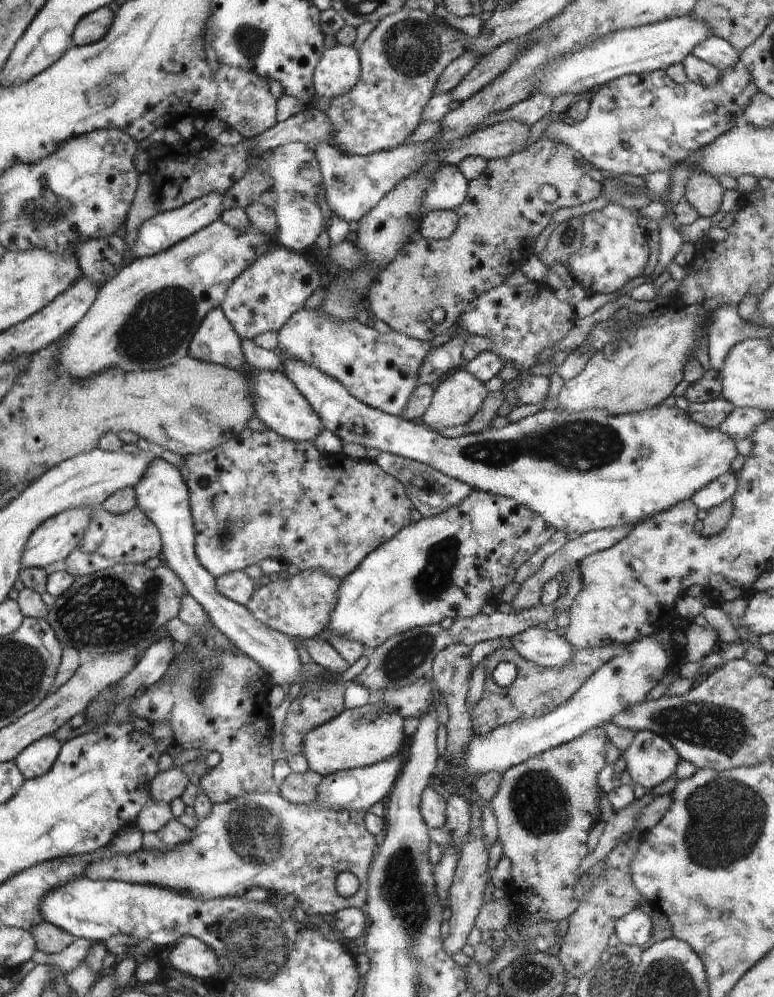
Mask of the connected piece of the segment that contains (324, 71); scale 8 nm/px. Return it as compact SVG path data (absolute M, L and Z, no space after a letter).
M337 45L323 52L314 70L315 92L336 98L350 92L358 82L361 62L354 47Z

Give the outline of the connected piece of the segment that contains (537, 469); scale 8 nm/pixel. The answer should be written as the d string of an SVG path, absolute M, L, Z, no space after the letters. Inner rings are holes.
M284 354L280 356L283 373L307 397L326 428L341 440L424 463L473 489L514 499L540 515L550 527L568 534L638 524L666 509L674 508L675 504L690 499L699 488L730 472L730 465L738 455L734 438L720 429L698 424L688 411L676 405L657 405L644 412L621 415L600 409L568 412L559 406L551 410L542 408L536 414L509 423L504 428L488 426L479 433L446 438L421 421L404 420L356 400L341 382L299 358L284 357Z

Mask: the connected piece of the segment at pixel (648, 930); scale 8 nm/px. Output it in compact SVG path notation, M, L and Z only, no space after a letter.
M636 908L616 921L615 933L621 943L644 949L652 942L653 924L648 913Z

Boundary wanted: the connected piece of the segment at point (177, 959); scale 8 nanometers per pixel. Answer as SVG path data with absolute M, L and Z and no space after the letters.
M184 936L182 942L159 952L159 955L169 966L197 980L210 978L223 970L212 948L193 936Z

